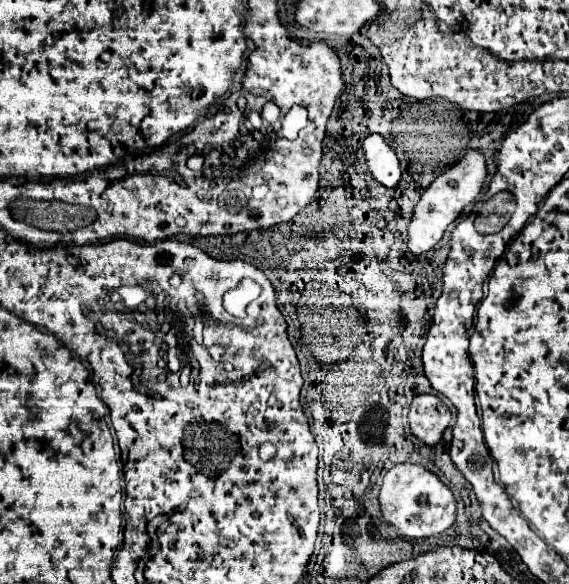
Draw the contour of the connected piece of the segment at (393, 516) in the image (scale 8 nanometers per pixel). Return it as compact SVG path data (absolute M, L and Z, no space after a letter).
M396 464L392 466L380 490L380 510L388 524L392 524L400 536L410 540L432 538L446 532L456 520L456 500L452 490L428 472L420 464Z

